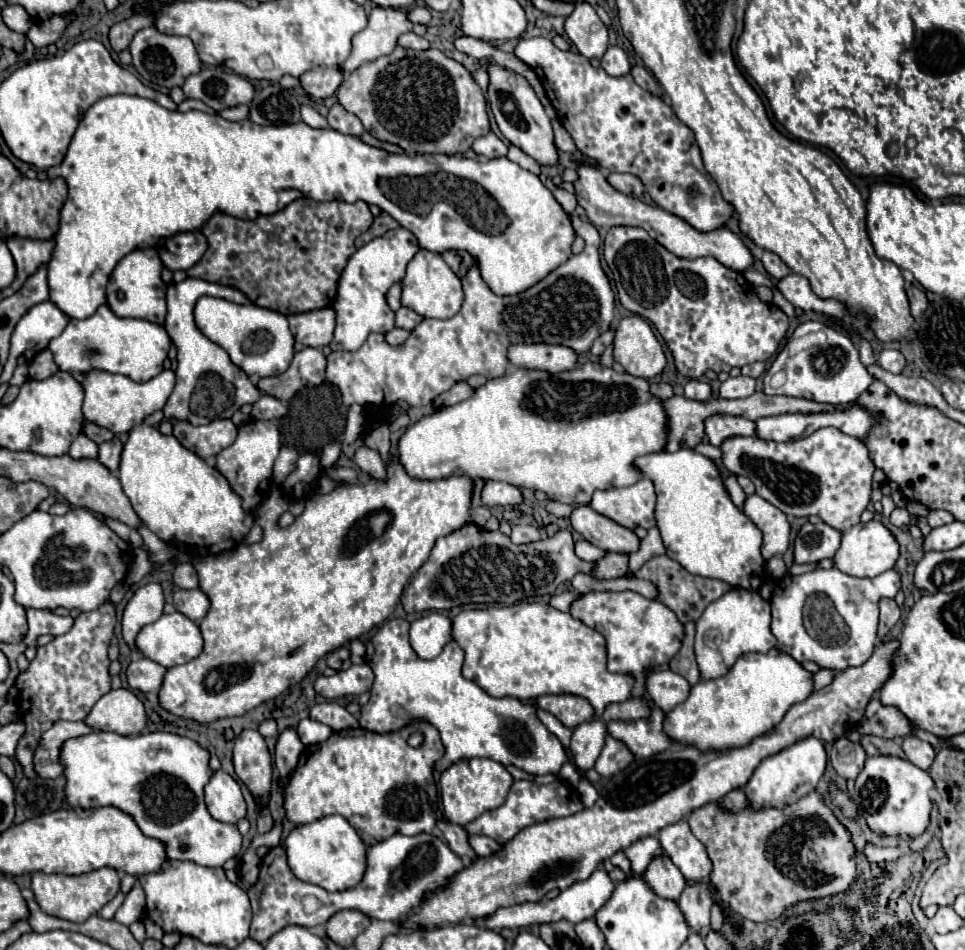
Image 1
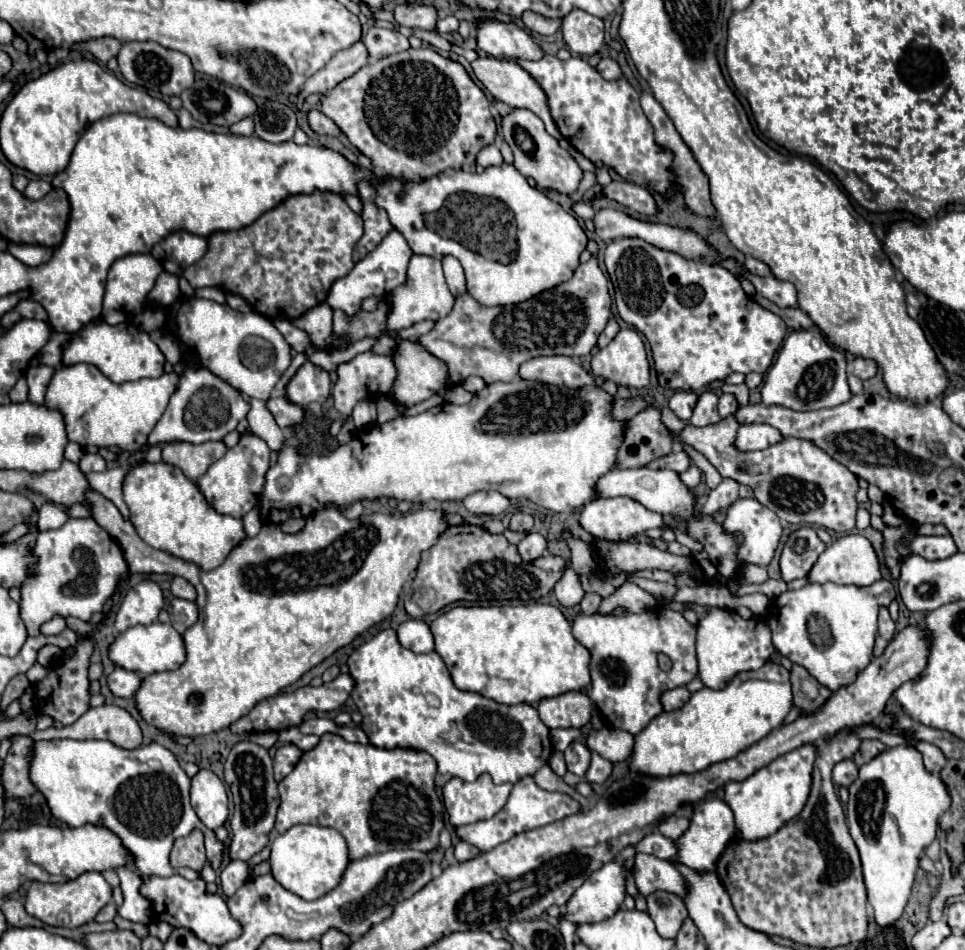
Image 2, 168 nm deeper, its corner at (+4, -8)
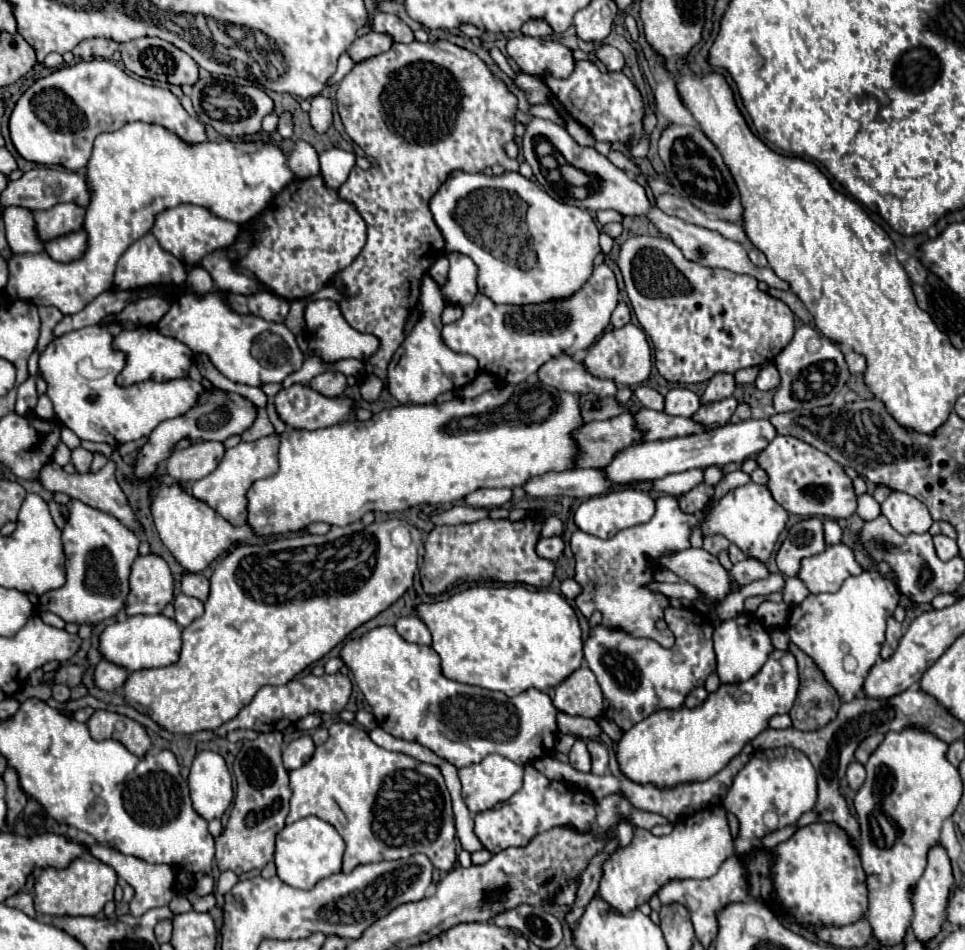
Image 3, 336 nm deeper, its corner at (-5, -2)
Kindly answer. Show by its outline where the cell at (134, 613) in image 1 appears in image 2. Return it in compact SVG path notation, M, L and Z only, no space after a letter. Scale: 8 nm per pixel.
M142 580L130 588L116 614L116 630L124 632L126 628L138 624L152 624L158 618L160 608L164 606L162 590L152 580Z

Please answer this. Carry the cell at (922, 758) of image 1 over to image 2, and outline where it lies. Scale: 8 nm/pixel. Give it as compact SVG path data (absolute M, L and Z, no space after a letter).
M920 742L920 744L916 744L916 748L922 752L922 756L924 756L924 766L926 766L926 770L930 770L930 772L934 772L934 774L940 774L940 770L944 768L944 764L946 764L946 758L944 758L944 754L940 752L940 748L936 748L934 744L928 744L928 742Z

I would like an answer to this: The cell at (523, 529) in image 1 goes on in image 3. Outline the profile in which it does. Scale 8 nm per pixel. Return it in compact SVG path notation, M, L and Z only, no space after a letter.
M551 536L551 538L539 538L535 550L541 558L547 558L547 560L557 560L557 556L563 552L565 544L559 536Z

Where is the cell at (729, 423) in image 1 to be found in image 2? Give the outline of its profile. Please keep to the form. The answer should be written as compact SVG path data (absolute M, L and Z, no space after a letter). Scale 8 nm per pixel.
M702 392L698 396L698 402L696 402L694 414L690 418L690 424L694 424L694 426L708 426L708 424L720 422L716 404L718 404L718 396L714 392Z

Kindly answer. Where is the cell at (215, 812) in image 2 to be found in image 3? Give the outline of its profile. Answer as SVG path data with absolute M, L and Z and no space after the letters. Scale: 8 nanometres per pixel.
M215 752L197 754L189 772L189 790L193 808L205 820L221 818L235 796L225 760Z

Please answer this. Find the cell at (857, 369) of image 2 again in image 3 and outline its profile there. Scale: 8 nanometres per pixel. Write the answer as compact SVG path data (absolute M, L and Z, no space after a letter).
M847 350L847 352L845 352L845 360L847 360L847 366L849 366L851 374L863 374L863 372L867 370L865 356L861 356L861 354L857 354L857 352Z

